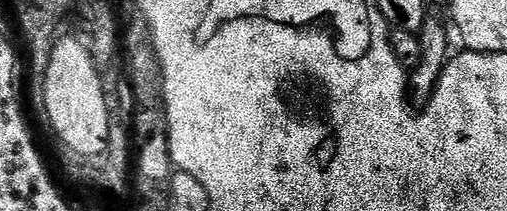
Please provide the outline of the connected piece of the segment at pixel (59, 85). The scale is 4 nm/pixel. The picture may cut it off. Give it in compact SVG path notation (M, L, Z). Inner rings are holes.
M71 36L54 41L41 91L47 120L59 135L62 147L77 150L82 156L101 154L107 149L109 111L106 109L101 68L95 65L90 50L81 41Z

